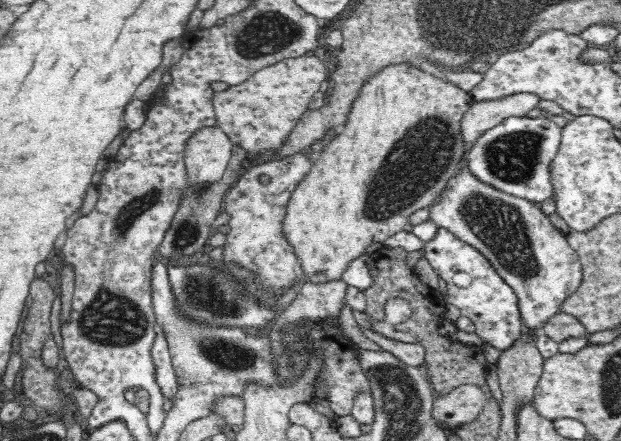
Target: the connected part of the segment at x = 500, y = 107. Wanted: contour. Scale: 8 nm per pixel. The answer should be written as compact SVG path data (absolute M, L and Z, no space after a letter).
M515 93L499 99L473 101L462 120L463 140L469 149L472 143L489 129L500 125L509 117L523 117L537 108L542 97L535 93Z

